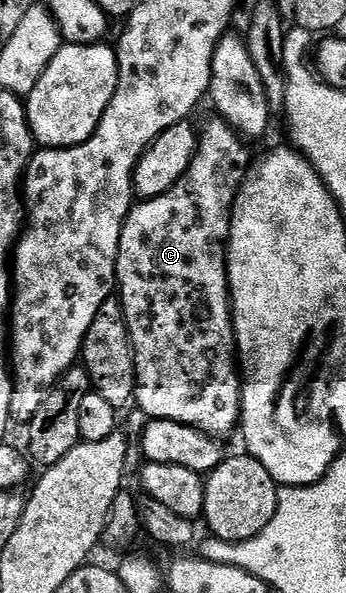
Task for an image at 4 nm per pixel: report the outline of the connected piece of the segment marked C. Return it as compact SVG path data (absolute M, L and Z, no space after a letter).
M213 121L197 135L194 155L184 176L168 192L131 205L130 215L122 224L114 273L116 294L122 303L134 349L136 406L147 414L147 419L172 420L219 436L233 430L235 433L242 417L243 381L234 345L226 244L230 237L230 209L252 165L252 157L237 130L227 122Z

